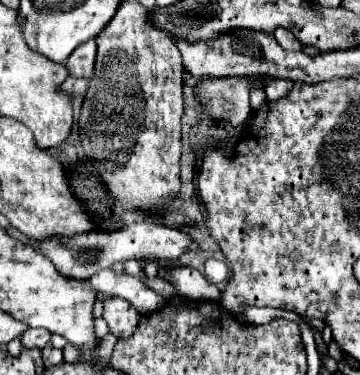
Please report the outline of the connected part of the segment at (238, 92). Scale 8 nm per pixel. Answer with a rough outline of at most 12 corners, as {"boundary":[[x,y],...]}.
{"boundary":[[249,78],[201,82],[197,100],[233,128],[249,116]]}

